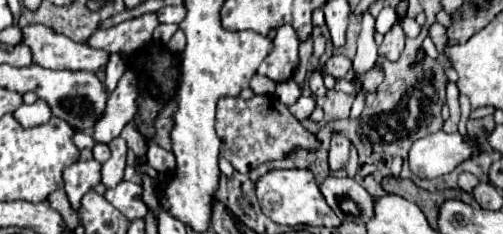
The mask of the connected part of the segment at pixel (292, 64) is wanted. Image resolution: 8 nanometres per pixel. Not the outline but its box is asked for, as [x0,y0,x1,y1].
[258,25,298,83]

